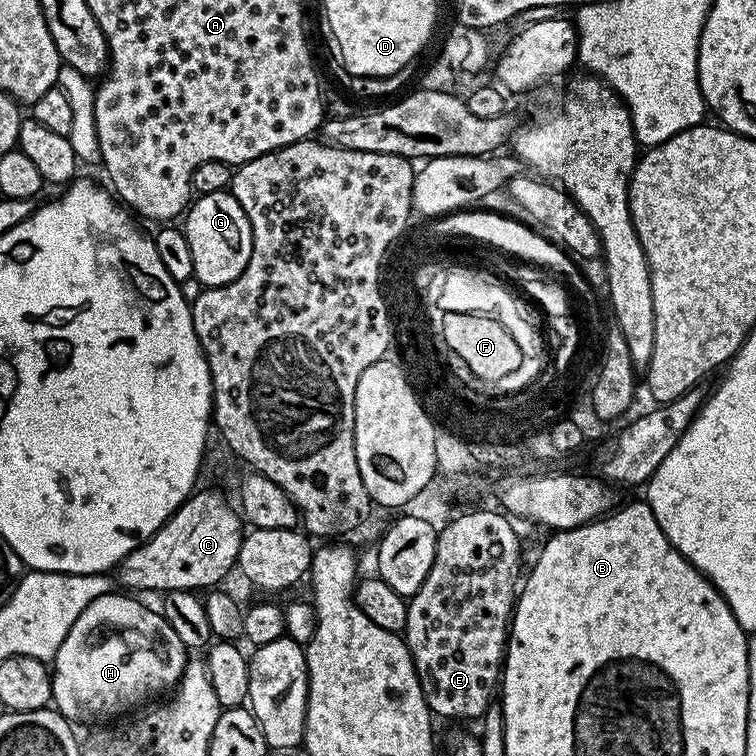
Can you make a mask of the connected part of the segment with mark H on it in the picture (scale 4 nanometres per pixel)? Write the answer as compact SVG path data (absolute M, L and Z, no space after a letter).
M121 593L100 595L78 616L62 646L56 651L56 659L51 665L52 704L55 711L77 725L120 716L123 712L146 703L151 696L166 691L168 687L169 691L184 674L186 649L178 634L174 634L174 630L171 630L159 611L146 608L130 597L133 595Z

